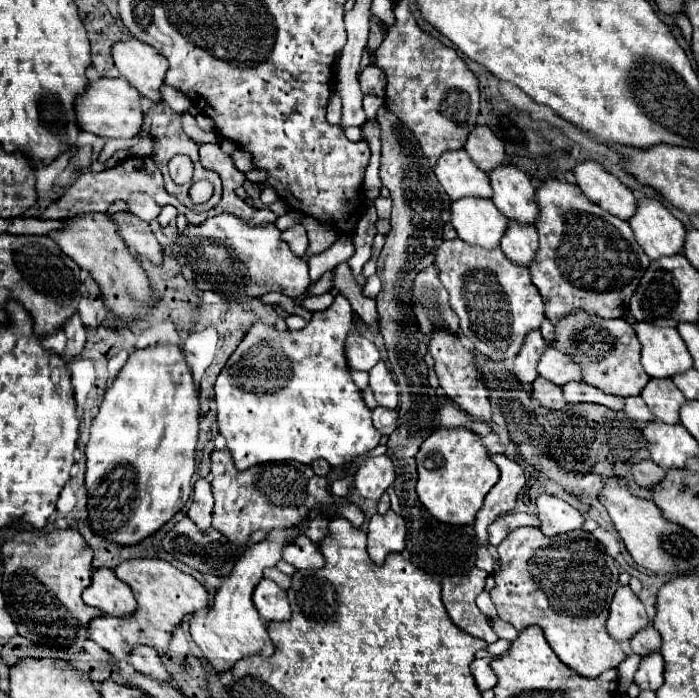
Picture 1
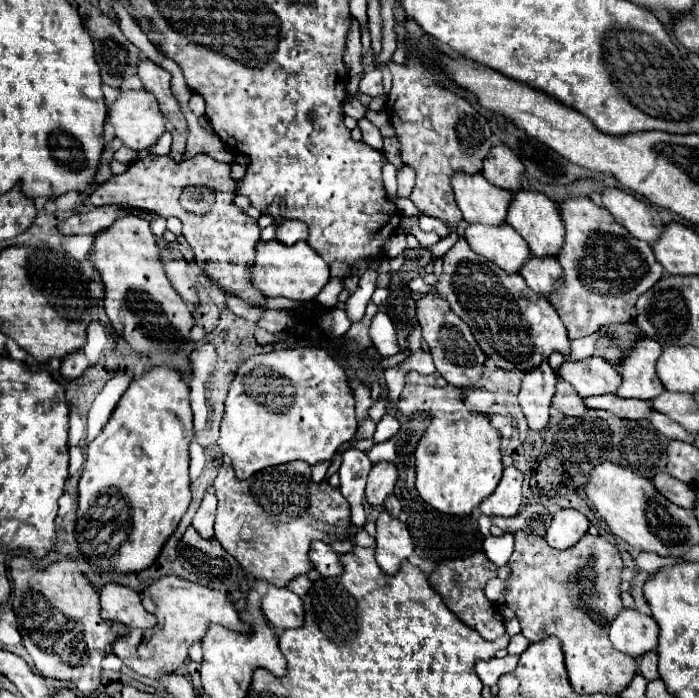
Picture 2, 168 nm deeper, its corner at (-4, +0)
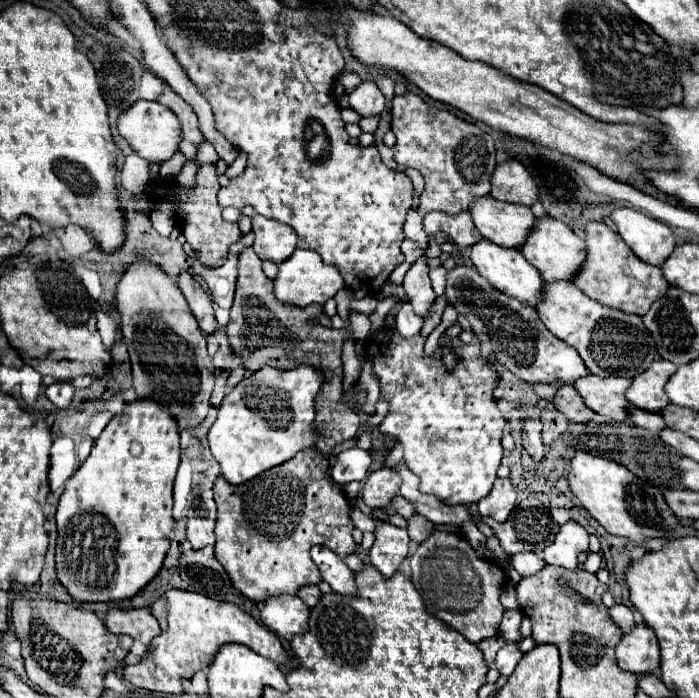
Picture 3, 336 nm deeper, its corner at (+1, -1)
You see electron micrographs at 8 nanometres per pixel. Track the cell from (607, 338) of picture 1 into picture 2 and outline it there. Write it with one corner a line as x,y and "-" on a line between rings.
640,337
640,343
636,343
636,351
632,351
632,355
628,355
628,359
624,359
620,367
616,367
622,375
622,383
616,389
616,395
636,399
658,397
664,391
654,369
654,363
660,357
660,353
660,343
648,337

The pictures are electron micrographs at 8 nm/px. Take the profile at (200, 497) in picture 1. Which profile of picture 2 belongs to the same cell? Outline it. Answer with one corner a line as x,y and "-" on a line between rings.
204,493
202,505
194,515
194,529
204,537
204,539
212,539
214,537
214,517
216,517
216,505
218,499
212,493

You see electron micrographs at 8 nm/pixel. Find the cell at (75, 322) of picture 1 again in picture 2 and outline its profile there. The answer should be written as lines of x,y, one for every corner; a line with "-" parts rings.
72,351
72,355
66,355
62,359
62,375
66,379
76,379
84,373
84,369
88,367
88,359
84,355
84,351

